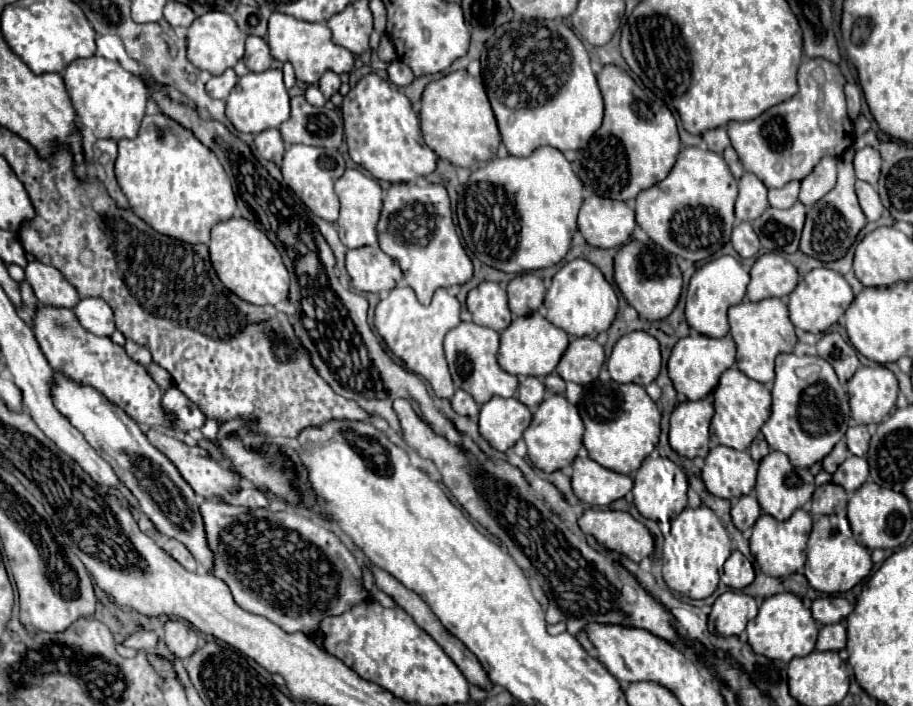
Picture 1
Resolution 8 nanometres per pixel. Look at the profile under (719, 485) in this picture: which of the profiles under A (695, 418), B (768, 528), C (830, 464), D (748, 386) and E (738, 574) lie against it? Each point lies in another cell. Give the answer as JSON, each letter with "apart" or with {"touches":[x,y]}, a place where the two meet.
{"A":{"touches":[708,452]},"B":"apart","C":"apart","D":{"touches":[729,446]},"E":"apart"}

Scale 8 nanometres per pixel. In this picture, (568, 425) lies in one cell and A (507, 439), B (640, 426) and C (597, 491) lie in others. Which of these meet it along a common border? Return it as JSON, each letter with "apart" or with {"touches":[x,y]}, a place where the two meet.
{"A":{"touches":[528,425]},"B":{"touches":[578,413]},"C":{"touches":[577,454]}}

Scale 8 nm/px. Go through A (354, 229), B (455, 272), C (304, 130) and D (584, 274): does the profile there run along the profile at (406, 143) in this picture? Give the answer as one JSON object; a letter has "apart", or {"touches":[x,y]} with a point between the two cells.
{"A":{"touches":[368,173]},"B":{"touches":[401,182]},"C":{"touches":[343,128]},"D":"apart"}

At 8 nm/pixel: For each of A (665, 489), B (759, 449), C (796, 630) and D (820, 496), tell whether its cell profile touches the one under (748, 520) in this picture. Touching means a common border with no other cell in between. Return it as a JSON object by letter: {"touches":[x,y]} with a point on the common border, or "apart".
{"A":"apart","B":"apart","C":"apart","D":"apart"}

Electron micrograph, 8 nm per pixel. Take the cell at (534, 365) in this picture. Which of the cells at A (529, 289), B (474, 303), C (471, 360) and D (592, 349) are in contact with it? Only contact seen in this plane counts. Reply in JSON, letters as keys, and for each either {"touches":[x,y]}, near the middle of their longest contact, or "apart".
{"A":{"touches":[525,314]},"B":{"touches":[507,326]},"C":{"touches":[498,361]},"D":{"touches":[562,354]}}

